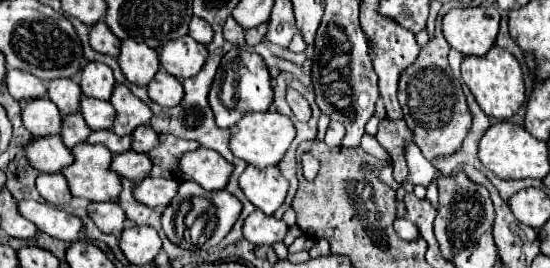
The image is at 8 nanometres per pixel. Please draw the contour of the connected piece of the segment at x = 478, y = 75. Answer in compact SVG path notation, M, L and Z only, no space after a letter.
M493 46L485 56L467 56L461 62L461 76L471 94L475 96L477 104L481 106L481 110L497 120L509 120L527 100L521 64L511 52L499 46Z

